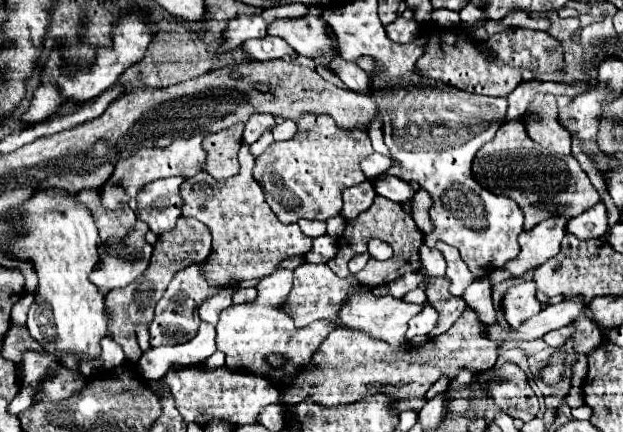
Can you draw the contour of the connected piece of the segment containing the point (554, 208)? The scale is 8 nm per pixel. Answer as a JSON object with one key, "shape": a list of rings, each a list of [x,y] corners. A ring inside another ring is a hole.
{"shape":[[[520,118],[504,122],[496,132],[496,138],[484,144],[474,160],[474,176],[478,182],[502,196],[510,196],[524,212],[524,230],[534,228],[550,216],[578,216],[598,204],[600,194],[588,180],[586,172],[572,156],[554,156],[534,144],[524,130]]]}

